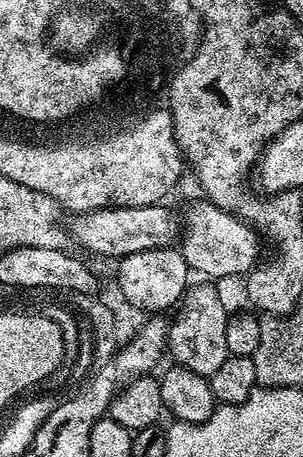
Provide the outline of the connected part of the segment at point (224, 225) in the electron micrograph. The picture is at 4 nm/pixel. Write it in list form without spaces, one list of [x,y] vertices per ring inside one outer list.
[[[200,200],[189,211],[183,214],[183,225],[179,230],[179,249],[182,256],[185,257],[185,263],[189,265],[190,271],[197,270],[209,280],[218,280],[217,278],[233,278],[236,274],[241,276],[248,275],[249,271],[258,265],[257,257],[261,254],[262,243],[259,241],[259,235],[256,230],[247,222],[228,214],[225,210],[220,210],[208,200]]]

